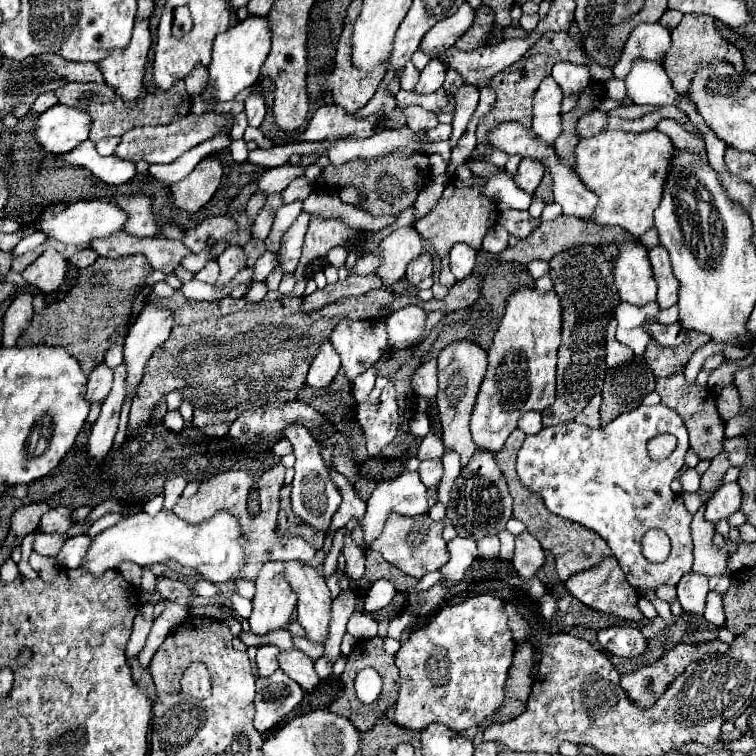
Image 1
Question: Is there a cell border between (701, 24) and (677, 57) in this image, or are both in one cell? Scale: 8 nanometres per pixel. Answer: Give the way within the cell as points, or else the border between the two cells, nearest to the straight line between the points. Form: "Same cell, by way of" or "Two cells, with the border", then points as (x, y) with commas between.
Same cell, by way of (685, 40)

